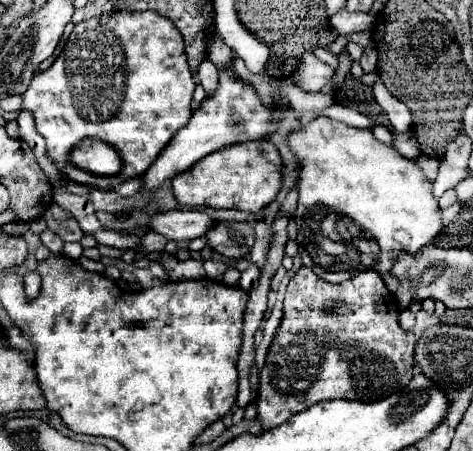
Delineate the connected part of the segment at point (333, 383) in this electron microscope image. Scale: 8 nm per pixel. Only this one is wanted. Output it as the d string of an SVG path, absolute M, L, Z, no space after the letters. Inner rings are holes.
M301 267L301 269L297 271L297 275L295 275L295 277L289 281L289 285L287 285L285 301L283 301L283 319L281 319L277 331L275 331L273 341L271 341L271 347L269 347L269 353L267 353L265 367L261 369L261 379L259 379L259 385L261 385L261 387L259 387L259 401L257 401L257 413L259 413L257 419L259 419L261 427L263 427L265 431L269 431L269 429L273 429L273 427L285 423L285 421L287 421L289 417L293 417L295 413L305 411L307 407L311 407L313 403L319 403L319 401L329 401L329 399L351 399L351 401L365 401L365 403L369 403L369 401L379 401L379 399L383 399L383 397L387 397L387 395L393 395L393 393L401 391L401 389L409 383L409 379L413 377L411 369L413 369L413 363L415 363L415 361L413 361L415 337L413 337L413 333L407 333L407 331L403 331L403 329L399 327L397 317L399 317L397 301L395 301L393 293L387 291L387 287L385 287L385 283L383 283L383 279L381 279L379 273L375 273L375 271L363 271L363 273L355 275L353 279L349 279L349 281L345 281L345 283L333 285L333 283L321 281L309 267ZM307 329L313 329L313 333L315 333L319 339L325 339L327 345L291 345L293 339L297 339L299 335L305 335Z

